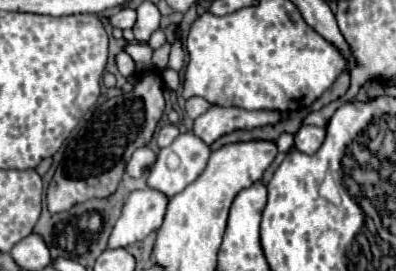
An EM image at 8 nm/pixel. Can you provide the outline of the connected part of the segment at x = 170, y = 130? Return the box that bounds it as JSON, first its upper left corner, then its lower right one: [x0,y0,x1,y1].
[156,125,178,147]

